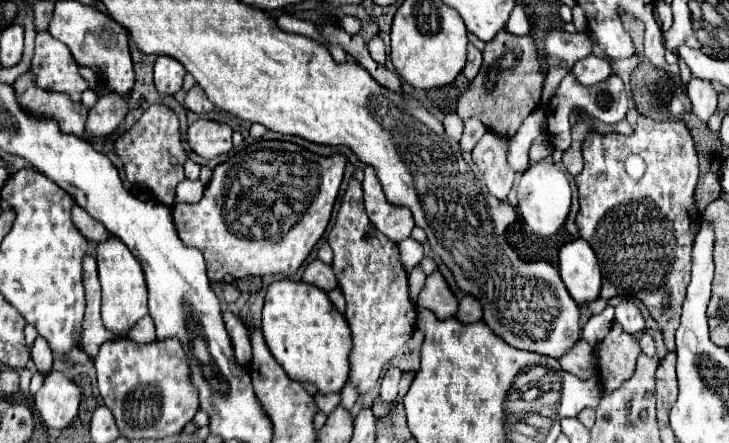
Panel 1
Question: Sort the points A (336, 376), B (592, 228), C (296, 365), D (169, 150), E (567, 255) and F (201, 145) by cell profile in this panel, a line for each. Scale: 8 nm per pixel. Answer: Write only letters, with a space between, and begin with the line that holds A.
A C
B
D
E
F

